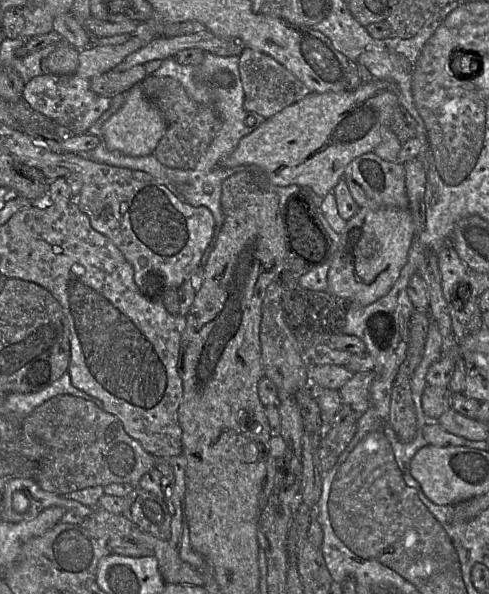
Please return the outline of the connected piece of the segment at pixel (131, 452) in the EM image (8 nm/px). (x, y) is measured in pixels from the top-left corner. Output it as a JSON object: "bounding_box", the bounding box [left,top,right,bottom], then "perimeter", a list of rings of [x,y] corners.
{"bounding_box":[22,394,156,496],"perimeter":[[[60,394],[50,398],[22,419],[22,427],[28,435],[40,441],[46,448],[46,455],[40,461],[38,471],[32,479],[50,493],[67,496],[77,490],[93,486],[104,487],[112,483],[127,483],[137,487],[141,477],[155,468],[156,457],[126,433],[116,416],[81,397]]]}

